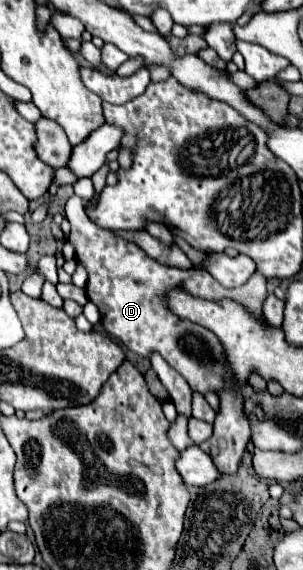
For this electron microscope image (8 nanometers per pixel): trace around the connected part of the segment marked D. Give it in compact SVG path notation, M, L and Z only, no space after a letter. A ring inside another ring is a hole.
M72 196L66 202L66 218L72 224L68 240L76 248L76 260L84 264L88 272L86 294L88 300L98 306L100 324L104 330L142 358L150 358L152 352L158 352L176 372L186 378L194 392L206 394L220 390L220 386L230 386L234 378L228 374L228 366L224 366L224 350L220 350L216 336L194 322L176 318L168 308L164 308L164 294L180 284L180 288L196 294L198 298L232 298L242 306L248 306L248 310L260 310L268 294L266 276L256 270L246 284L238 288L224 288L210 274L204 274L204 270L176 270L170 266L160 266L158 262L152 262L138 246L132 246L132 242L112 238L110 230L100 230L94 226L94 222L88 222L82 206L84 200L78 196Z

